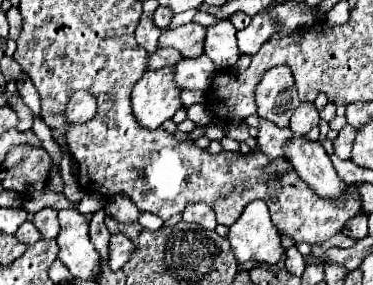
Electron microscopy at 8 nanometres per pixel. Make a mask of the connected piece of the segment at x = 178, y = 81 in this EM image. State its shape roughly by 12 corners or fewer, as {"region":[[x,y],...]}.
{"region":[[207,55],[173,65],[181,89],[207,89],[217,69]]}

